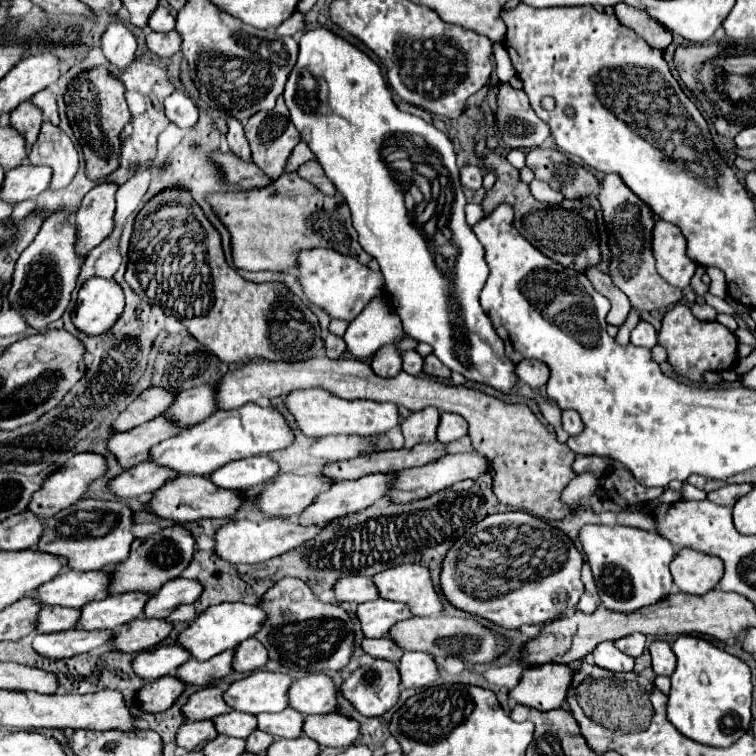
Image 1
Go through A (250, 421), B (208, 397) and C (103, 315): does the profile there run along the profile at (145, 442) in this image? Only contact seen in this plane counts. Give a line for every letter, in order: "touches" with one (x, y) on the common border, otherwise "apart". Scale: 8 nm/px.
A: touches (160, 442)
B: touches (172, 420)
C: apart

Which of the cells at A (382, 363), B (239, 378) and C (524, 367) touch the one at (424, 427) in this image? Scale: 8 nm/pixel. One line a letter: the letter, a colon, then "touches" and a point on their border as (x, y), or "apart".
A: apart
B: touches (427, 407)
C: apart

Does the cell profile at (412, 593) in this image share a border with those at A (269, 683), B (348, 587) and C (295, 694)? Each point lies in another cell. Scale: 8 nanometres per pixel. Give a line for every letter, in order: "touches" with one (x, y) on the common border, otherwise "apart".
A: apart
B: touches (375, 586)
C: apart

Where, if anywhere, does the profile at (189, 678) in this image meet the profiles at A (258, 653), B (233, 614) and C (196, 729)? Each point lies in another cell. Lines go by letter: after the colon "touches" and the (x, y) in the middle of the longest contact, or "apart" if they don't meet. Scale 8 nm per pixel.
A: touches (232, 660)
B: touches (210, 657)
C: apart

